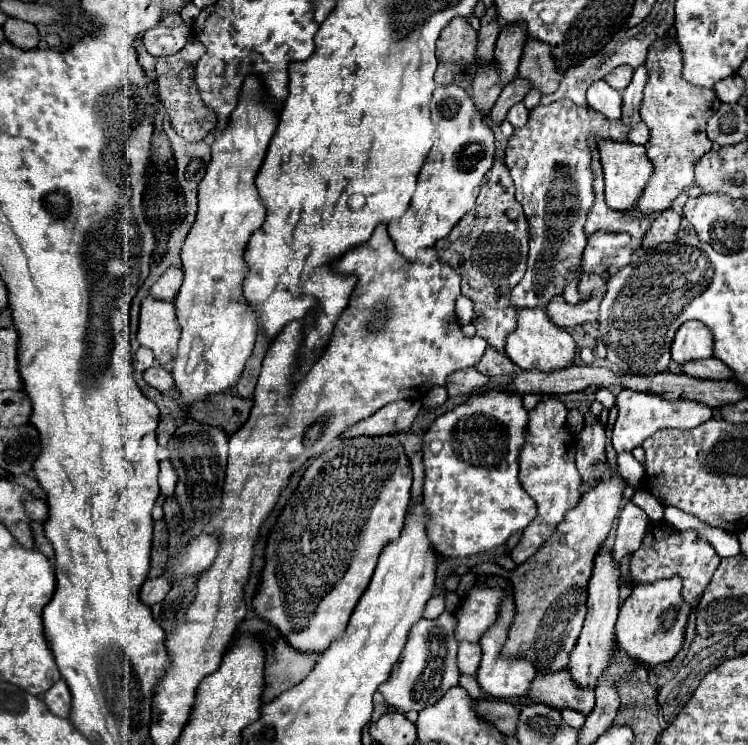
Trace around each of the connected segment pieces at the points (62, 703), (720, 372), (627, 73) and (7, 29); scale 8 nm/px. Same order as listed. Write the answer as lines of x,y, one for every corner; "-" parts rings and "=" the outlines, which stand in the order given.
58,679
44,695
44,703
48,705
48,709
58,715
58,717
68,717
70,715
70,707
72,707
72,695
70,689
66,685
64,679
=
716,357
710,359
698,359
698,361
688,361
682,365
684,375
692,375
698,379
728,379
732,373
730,369
=
616,67
608,77
606,77
606,83
610,85
610,87
614,87
616,91
622,91
624,87
628,87
628,83
632,81
632,67
=
10,17
6,23
4,23
4,33
8,37
8,41
20,49
34,49
40,41
40,35
38,35
38,29
36,25
32,23
26,23
22,19
14,19

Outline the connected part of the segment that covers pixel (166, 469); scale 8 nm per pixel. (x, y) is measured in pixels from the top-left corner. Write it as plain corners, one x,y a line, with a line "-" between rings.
162,461
160,463
160,475
158,475
158,485
160,485
160,495
162,497
172,497
174,495
174,487
176,487
176,471
172,467
170,461

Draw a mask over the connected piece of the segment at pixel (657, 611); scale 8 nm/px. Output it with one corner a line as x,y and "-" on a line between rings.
678,577
662,579
652,585
636,585
630,597
620,605
620,615
614,627
616,645
646,669
672,661
684,645
684,627
690,615
690,607
684,603
680,591
682,581

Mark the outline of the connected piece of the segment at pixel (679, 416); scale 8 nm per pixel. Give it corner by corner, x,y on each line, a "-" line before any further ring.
622,389
622,393
616,397
616,407
618,407
618,417
616,417
614,431
612,431
612,443
614,443
616,453
632,451
644,439
652,437
660,429
682,429
682,431
694,429
696,425
714,417
714,409
698,401
690,401
690,399
668,401
656,393
636,393
630,389

